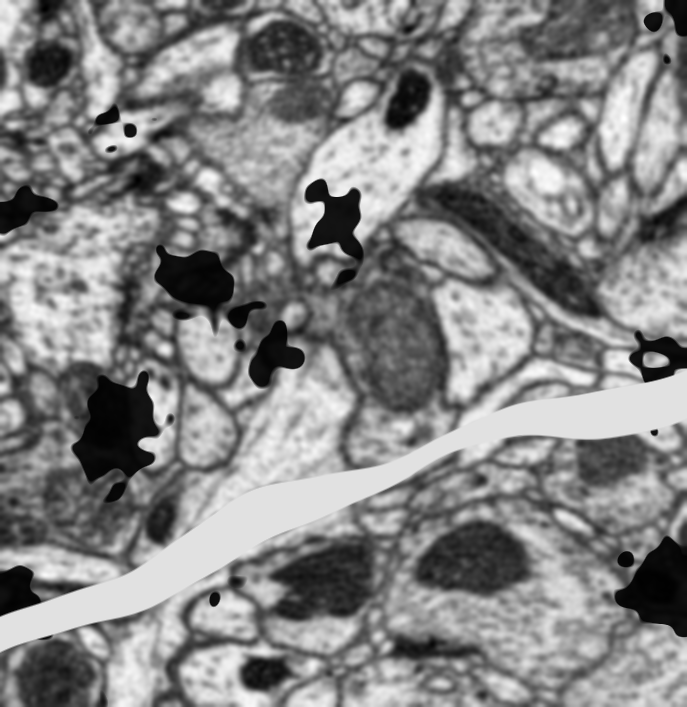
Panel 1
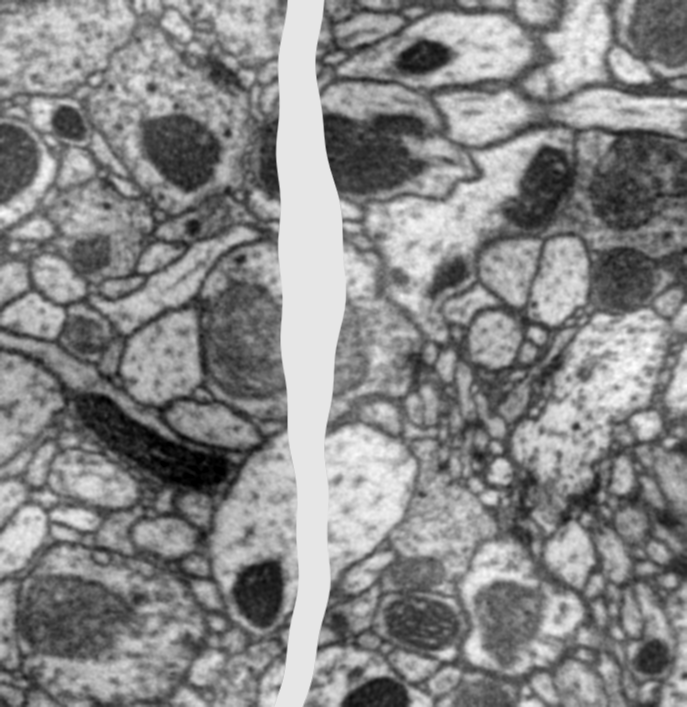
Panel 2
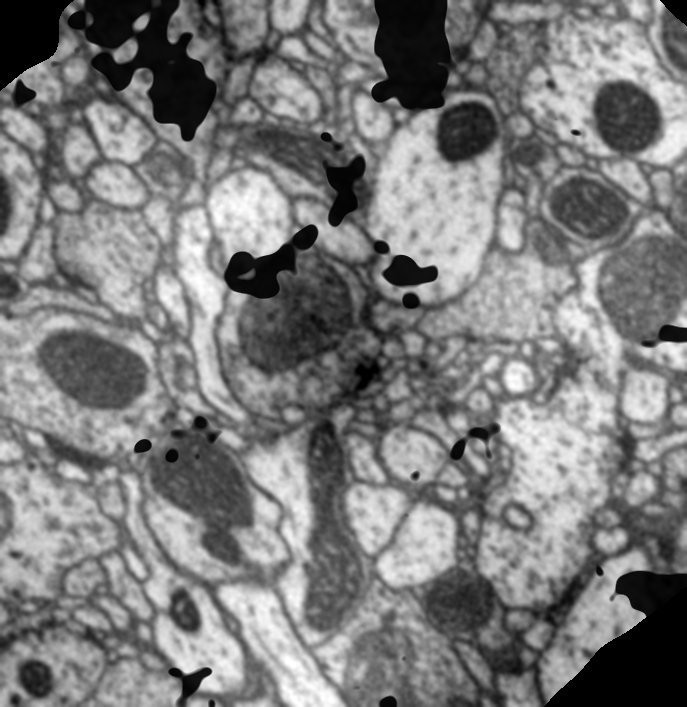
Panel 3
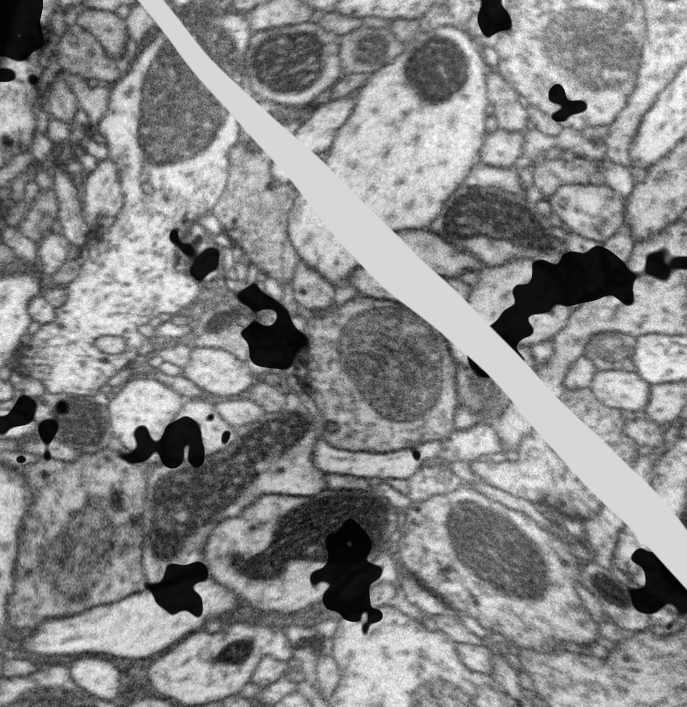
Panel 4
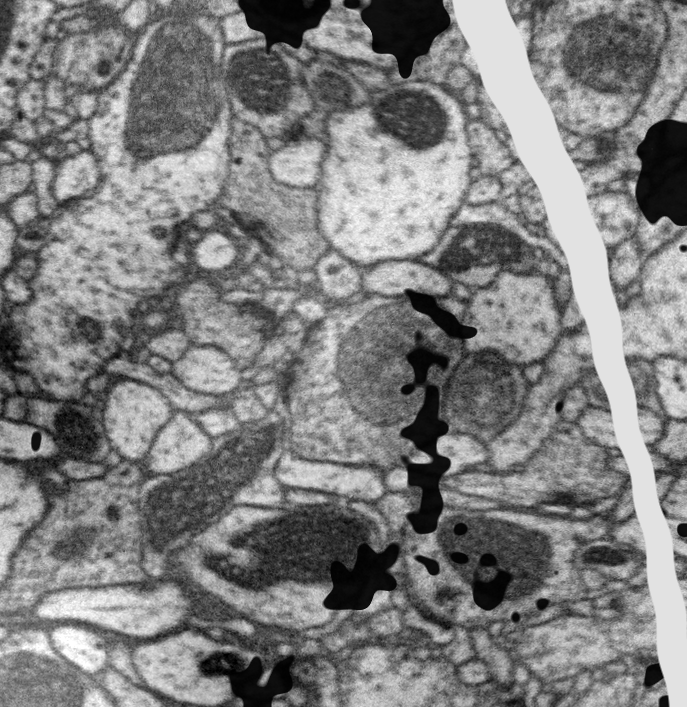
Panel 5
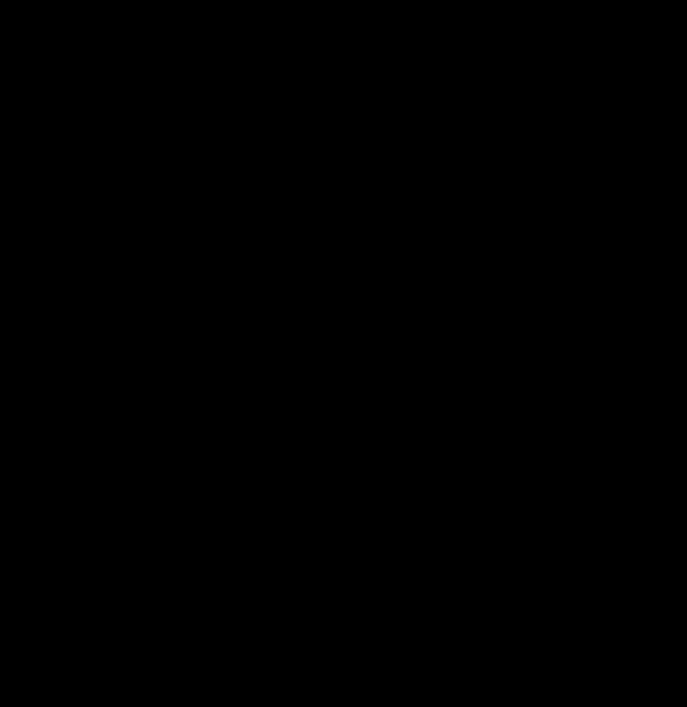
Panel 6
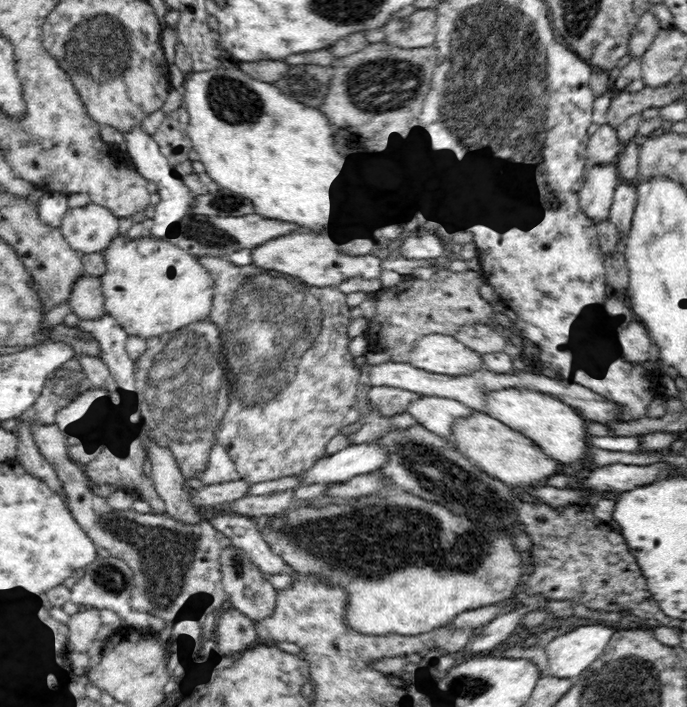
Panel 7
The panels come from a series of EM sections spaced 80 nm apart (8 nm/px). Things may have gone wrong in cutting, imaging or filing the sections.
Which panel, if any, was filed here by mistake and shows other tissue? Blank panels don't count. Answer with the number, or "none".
none

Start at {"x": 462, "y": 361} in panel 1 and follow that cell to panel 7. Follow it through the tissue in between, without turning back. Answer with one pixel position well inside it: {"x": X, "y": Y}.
{"x": 155, "y": 289}

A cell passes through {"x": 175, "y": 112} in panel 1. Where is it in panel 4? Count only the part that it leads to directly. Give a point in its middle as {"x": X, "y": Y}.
{"x": 103, "y": 193}

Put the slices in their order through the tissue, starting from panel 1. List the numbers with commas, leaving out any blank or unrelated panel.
1, 2, 3, 4, 5, 7

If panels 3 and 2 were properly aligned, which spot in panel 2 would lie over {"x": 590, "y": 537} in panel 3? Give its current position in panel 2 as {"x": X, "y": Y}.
{"x": 627, "y": 405}

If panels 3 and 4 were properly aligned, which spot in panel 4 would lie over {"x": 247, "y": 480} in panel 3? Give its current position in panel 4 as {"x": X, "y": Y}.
{"x": 311, "y": 499}

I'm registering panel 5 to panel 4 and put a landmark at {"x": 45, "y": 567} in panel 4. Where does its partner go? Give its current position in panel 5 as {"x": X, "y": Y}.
{"x": 36, "y": 551}

